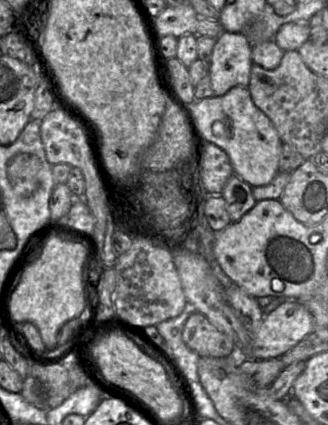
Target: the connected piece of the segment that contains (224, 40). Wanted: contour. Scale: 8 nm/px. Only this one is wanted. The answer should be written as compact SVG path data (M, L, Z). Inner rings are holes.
M223 31L207 65L214 96L223 96L236 86L247 87L253 65L251 44L241 33Z

